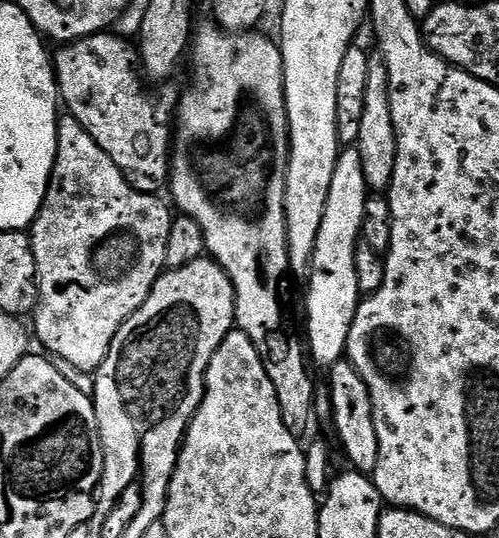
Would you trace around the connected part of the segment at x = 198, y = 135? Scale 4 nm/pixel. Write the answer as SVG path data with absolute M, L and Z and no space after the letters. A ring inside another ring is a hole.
M210 25L196 32L191 43L191 59L193 55L193 84L189 92L180 96L175 108L175 134L171 139L171 178L167 184L168 190L173 190L173 199L177 202L177 211L180 214L199 221L199 229L205 234L205 250L216 263L227 273L233 286L235 301L237 302L236 326L246 331L263 361L263 369L267 369L267 377L271 377L271 385L275 385L275 397L279 397L279 409L283 413L283 425L299 441L304 440L309 426L315 420L315 390L313 379L309 376L310 364L307 362L307 351L303 346L300 334L296 335L291 328L285 327L285 314L289 307L285 302L289 295L285 292L285 274L290 274L289 242L287 241L287 213L285 212L285 198L287 197L287 169L289 168L289 118L287 117L287 101L285 100L285 70L281 48L265 35L258 33L230 33L222 31L216 25Z

